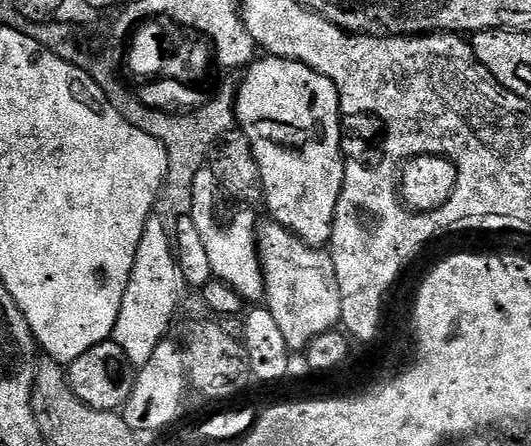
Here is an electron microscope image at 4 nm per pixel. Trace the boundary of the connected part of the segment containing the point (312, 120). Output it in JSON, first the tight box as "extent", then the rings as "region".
{"extent":[236,57,345,247],"region":[[[258,57],[244,71],[243,77],[237,88],[236,125],[245,133],[255,152],[263,176],[264,205],[269,205],[276,225],[287,228],[309,246],[328,247],[345,179],[345,155],[341,152],[341,94],[326,74],[286,58]]]}

